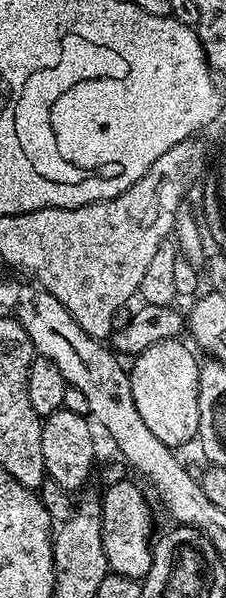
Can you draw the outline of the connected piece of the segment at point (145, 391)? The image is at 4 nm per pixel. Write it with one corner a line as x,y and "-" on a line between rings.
171,339
150,345
150,349
131,360
132,367
130,363
132,396
134,405
138,405
138,414
142,416
142,421
146,421
150,433
173,449
186,445
186,441
197,438
200,433
198,397
201,364
196,363
192,356
193,348
185,343

